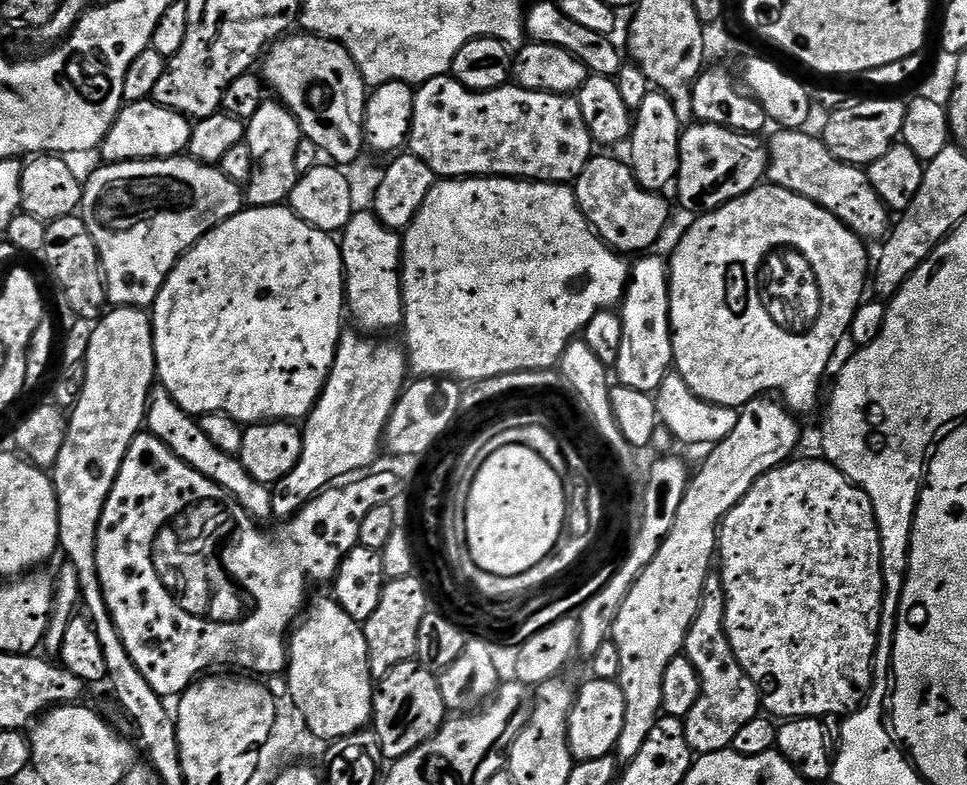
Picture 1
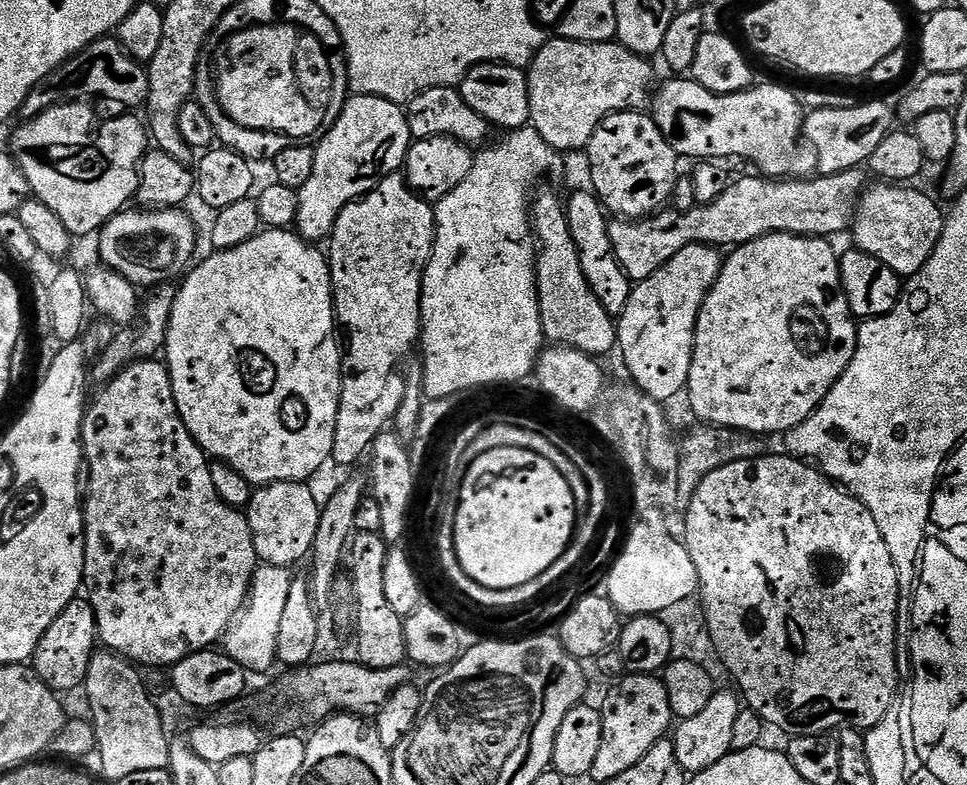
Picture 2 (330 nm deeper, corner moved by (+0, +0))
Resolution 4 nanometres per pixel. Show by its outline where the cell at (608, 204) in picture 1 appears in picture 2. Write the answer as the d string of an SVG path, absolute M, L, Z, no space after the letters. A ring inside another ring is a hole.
M863 167L829 176L816 174L811 178L751 175L741 180L740 177L733 179L722 198L709 204L696 204L685 212L661 210L638 220L613 219L608 225L608 233L624 273L633 282L650 278L650 274L666 266L666 262L670 262L678 250L686 250L686 246L691 244L739 246L779 232L833 238L853 227L856 210L869 183L867 180L870 180L869 173Z

